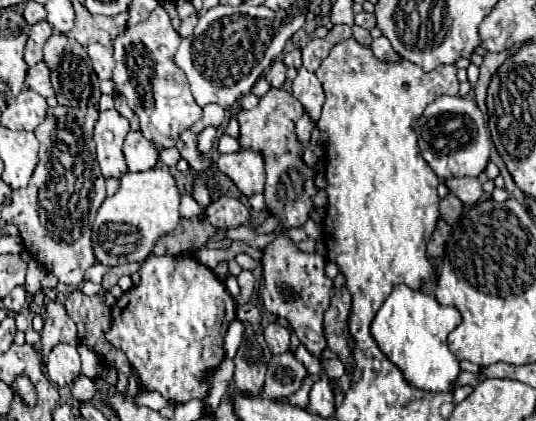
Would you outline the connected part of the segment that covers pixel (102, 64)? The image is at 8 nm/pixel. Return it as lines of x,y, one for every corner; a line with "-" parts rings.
91,44
87,50
89,50
91,62
93,62
93,70
99,76
99,80
109,80
111,72
113,72
113,66
115,66
113,52
109,48
101,46
101,44

